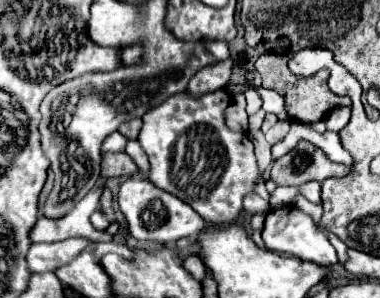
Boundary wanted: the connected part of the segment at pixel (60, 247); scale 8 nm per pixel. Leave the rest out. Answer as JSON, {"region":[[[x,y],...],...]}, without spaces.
{"region":[[[68,238],[62,242],[46,242],[46,244],[32,244],[26,262],[30,272],[52,272],[58,266],[70,262],[74,256],[80,254],[82,248],[88,246],[86,238]]]}

